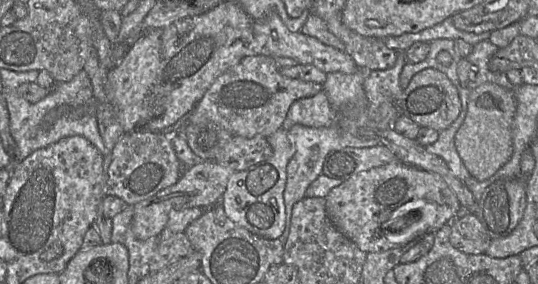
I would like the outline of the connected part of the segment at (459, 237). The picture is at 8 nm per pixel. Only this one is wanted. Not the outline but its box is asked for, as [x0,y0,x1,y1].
[449,213,492,254]

